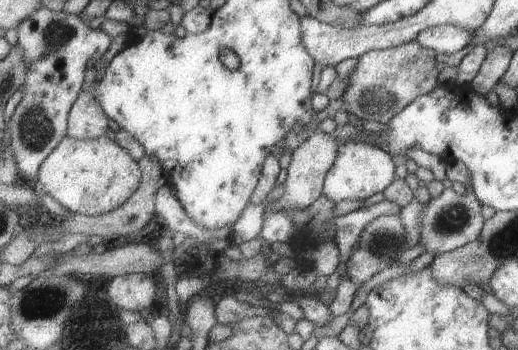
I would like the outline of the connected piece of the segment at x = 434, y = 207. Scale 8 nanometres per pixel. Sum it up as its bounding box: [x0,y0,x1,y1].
[421,187,487,255]

